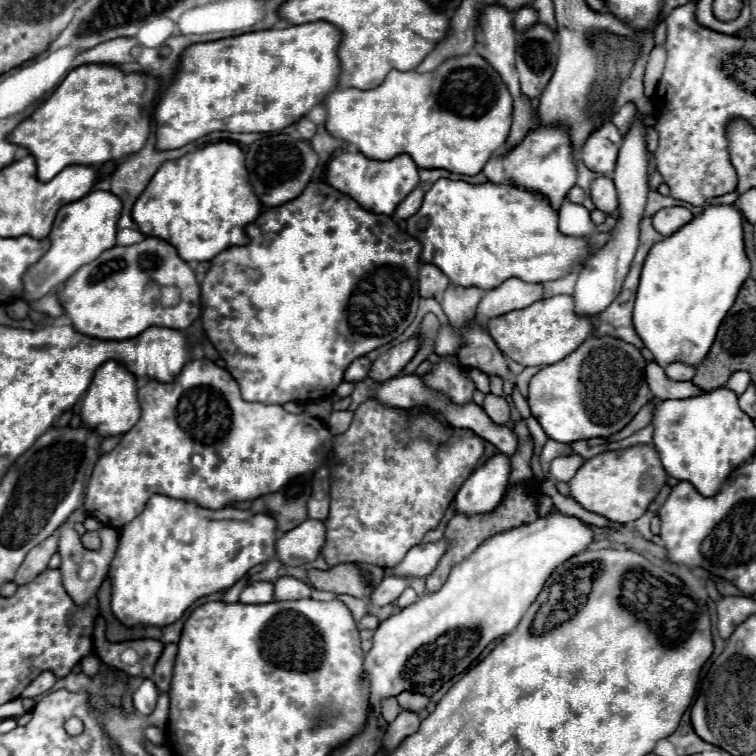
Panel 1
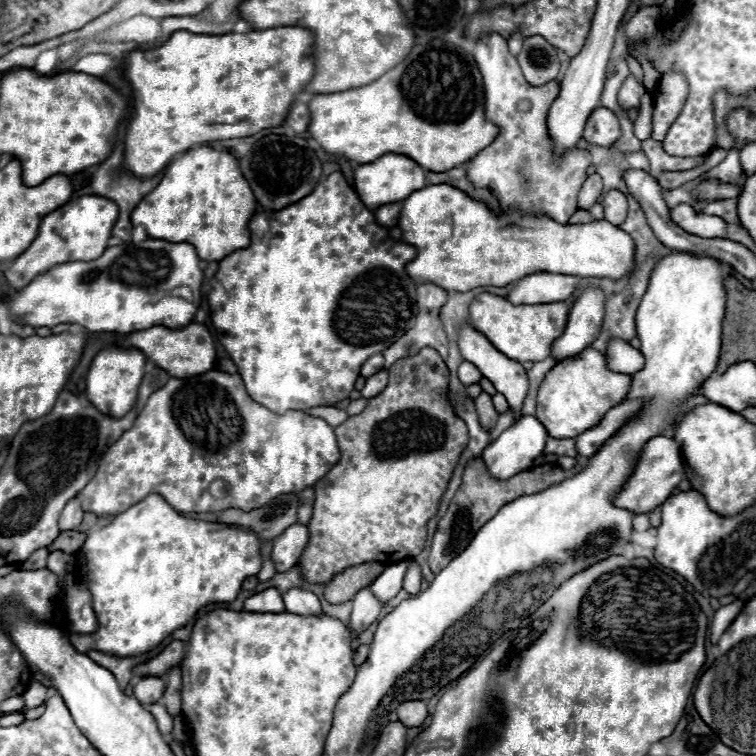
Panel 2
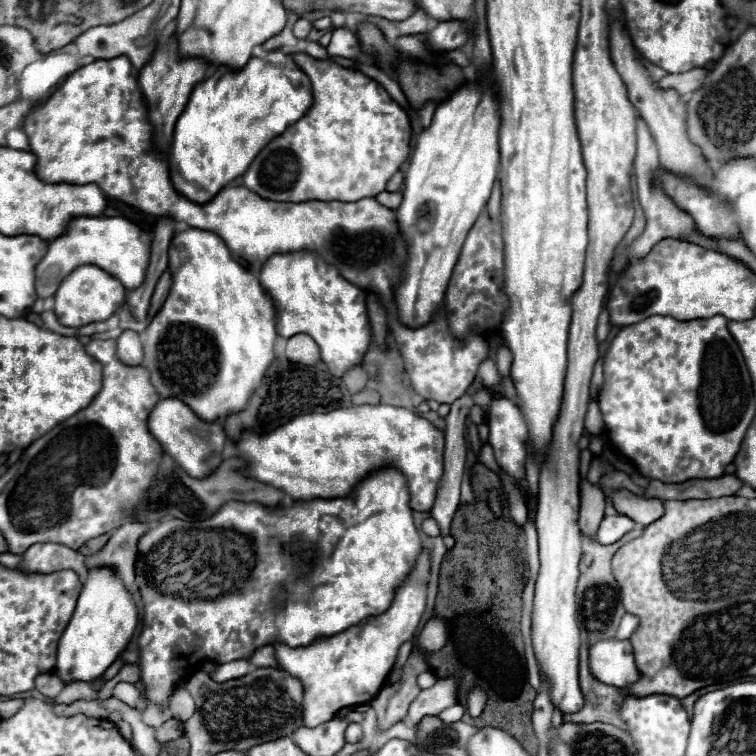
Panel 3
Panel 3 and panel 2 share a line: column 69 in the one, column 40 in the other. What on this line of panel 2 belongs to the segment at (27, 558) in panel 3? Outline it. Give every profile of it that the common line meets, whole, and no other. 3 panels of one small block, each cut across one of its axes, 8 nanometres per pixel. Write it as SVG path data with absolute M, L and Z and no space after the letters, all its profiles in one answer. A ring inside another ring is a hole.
M38 548L28 560L24 560L22 564L20 564L20 568L22 570L42 570L42 568L46 568L46 558L48 558L48 548Z

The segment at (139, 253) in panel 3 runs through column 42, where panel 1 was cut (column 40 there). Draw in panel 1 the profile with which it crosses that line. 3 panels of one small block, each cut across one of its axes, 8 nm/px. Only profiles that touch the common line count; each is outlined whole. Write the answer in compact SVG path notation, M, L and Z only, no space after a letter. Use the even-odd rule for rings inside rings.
M104 190L90 192L88 196L62 206L56 214L52 232L46 238L50 242L50 248L44 252L44 256L36 264L28 268L28 272L22 278L22 288L24 288L22 296L28 302L40 300L48 292L54 292L58 284L66 282L66 278L70 278L70 274L74 274L80 266L90 264L102 252L114 248L120 210L122 210L122 202L118 202L114 194Z

